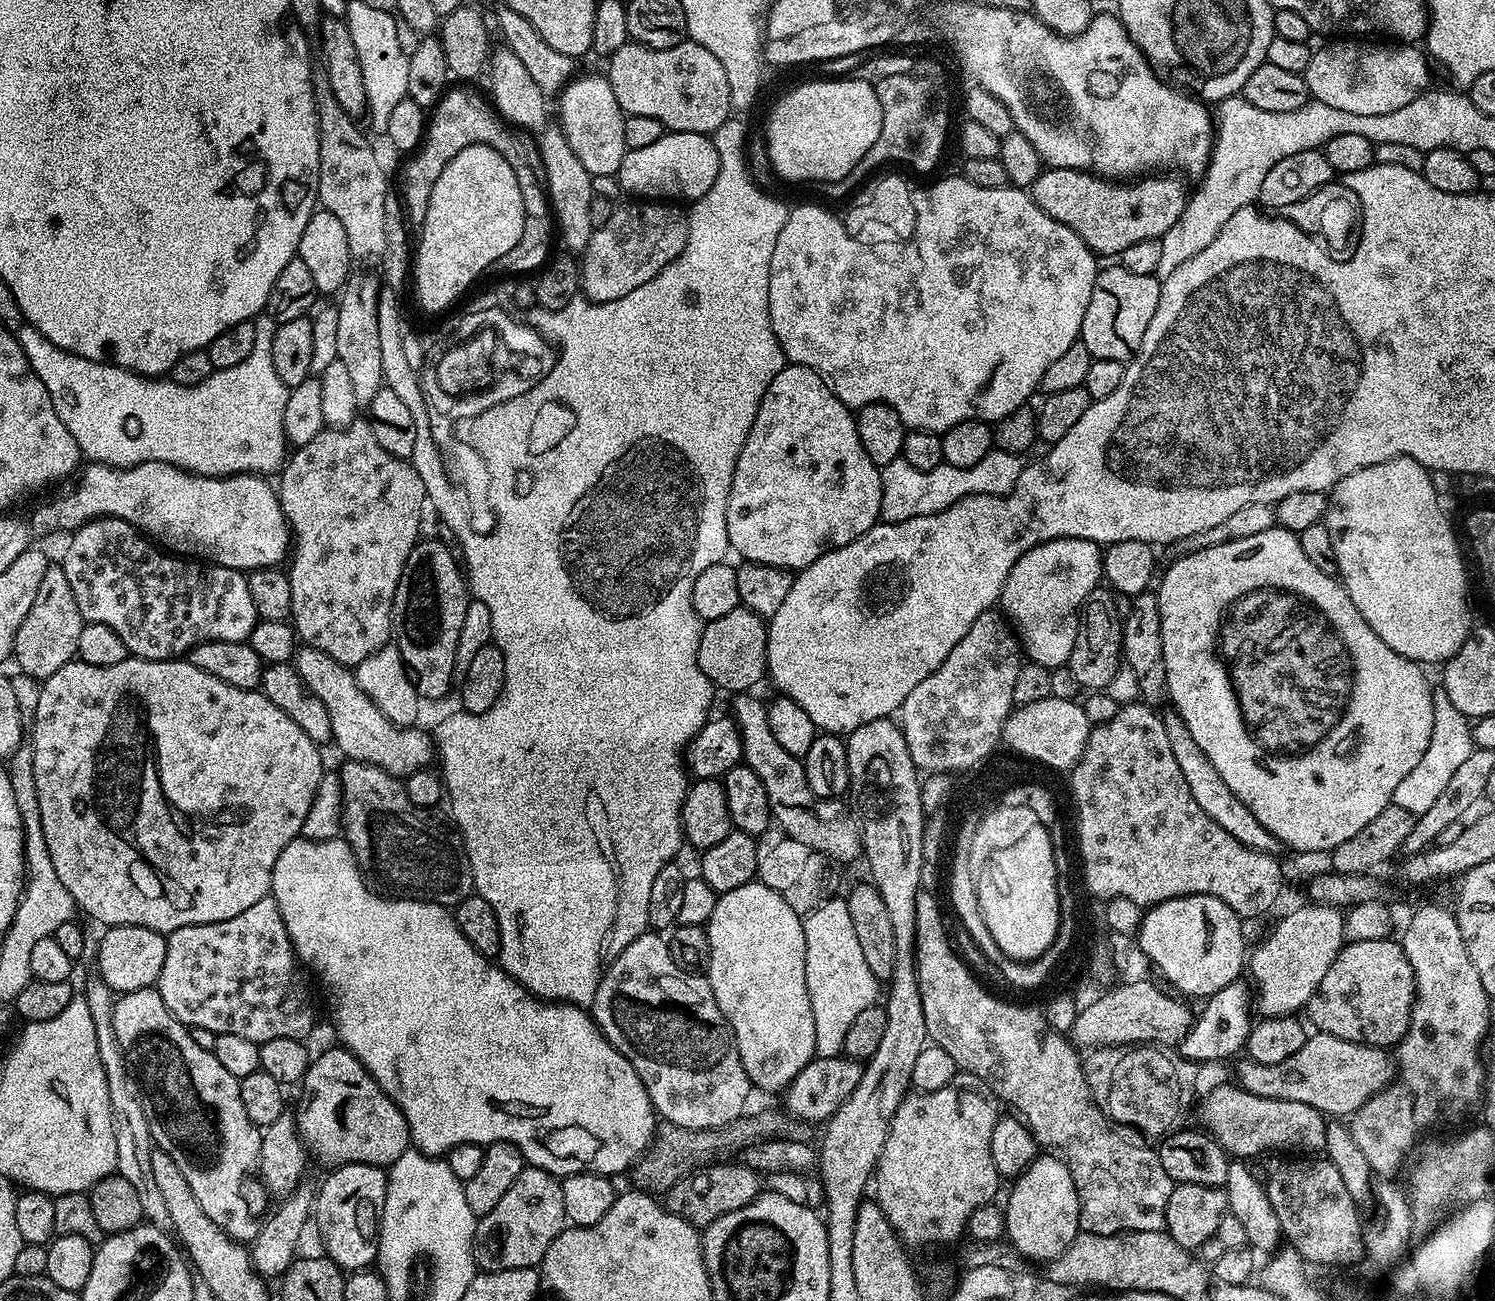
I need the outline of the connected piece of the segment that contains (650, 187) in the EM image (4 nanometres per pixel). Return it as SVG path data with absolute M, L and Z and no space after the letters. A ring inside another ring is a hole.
M665 131L664 136L651 146L642 146L639 150L628 149L615 179L620 180L621 190L629 192L632 195L629 197L632 198L667 198L672 202L695 202L714 185L719 164L718 150L715 149L711 135L702 132Z

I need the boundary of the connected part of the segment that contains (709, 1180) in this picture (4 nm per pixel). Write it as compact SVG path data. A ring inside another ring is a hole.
M725 1162L712 1164L707 1170L691 1172L684 1176L666 1193L666 1207L678 1218L697 1226L707 1226L722 1214L730 1214L730 1210L738 1210L746 1206L762 1191L761 1173L749 1168L743 1162Z

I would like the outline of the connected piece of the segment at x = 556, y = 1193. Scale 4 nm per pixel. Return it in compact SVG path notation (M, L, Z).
M526 1166L498 1206L494 1206L490 1214L479 1217L475 1240L477 1265L486 1272L536 1268L546 1250L550 1250L550 1242L554 1242L565 1227L560 1180L551 1172Z

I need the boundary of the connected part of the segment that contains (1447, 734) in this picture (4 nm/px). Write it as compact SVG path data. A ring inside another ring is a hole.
M1442 690L1432 693L1433 706L1433 726L1430 730L1430 740L1425 748L1425 753L1418 758L1418 764L1400 782L1394 786L1392 803L1402 806L1402 810L1412 813L1413 817L1418 817L1434 803L1434 798L1446 790L1446 782L1454 778L1454 770L1465 758L1470 758L1473 750L1472 724L1469 717L1454 706L1454 702L1448 700L1448 695Z

